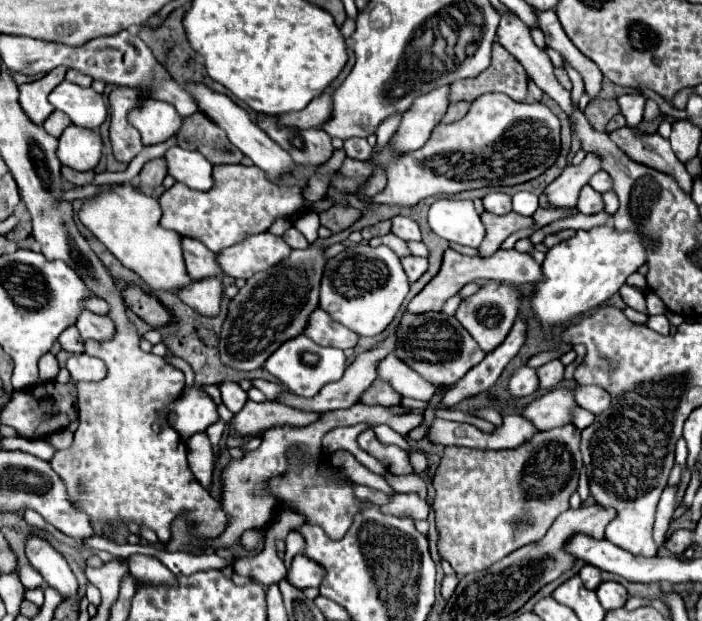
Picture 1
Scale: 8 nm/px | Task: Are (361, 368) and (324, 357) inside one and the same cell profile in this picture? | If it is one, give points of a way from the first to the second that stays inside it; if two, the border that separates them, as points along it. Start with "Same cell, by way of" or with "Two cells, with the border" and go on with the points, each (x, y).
Two cells, with the border (286, 391), (310, 399), (311, 396), (318, 395), (327, 384), (340, 380), (348, 364)

